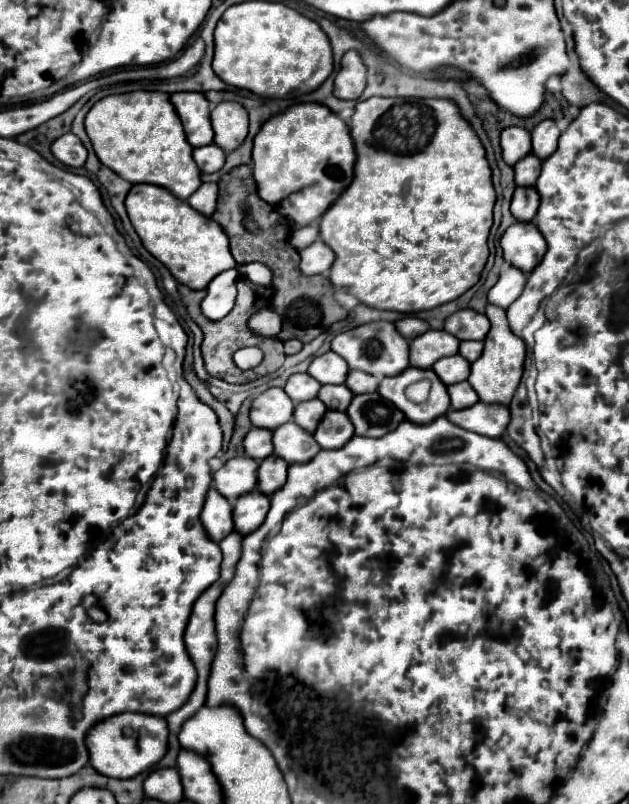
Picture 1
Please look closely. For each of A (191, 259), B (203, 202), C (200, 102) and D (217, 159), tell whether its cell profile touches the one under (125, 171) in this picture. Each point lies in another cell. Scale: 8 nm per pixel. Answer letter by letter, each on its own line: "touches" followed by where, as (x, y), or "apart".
A: touches (161, 186)
B: touches (195, 191)
C: touches (180, 121)
D: touches (195, 161)

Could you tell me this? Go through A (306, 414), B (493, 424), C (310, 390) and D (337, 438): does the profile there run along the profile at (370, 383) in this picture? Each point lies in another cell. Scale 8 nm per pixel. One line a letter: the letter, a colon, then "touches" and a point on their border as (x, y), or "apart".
A: apart
B: apart
C: apart
D: apart

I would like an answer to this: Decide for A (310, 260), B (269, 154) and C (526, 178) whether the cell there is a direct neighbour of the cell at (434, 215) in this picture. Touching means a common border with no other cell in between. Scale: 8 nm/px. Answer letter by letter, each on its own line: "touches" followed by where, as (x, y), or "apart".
A: touches (331, 250)
B: touches (354, 153)
C: apart

